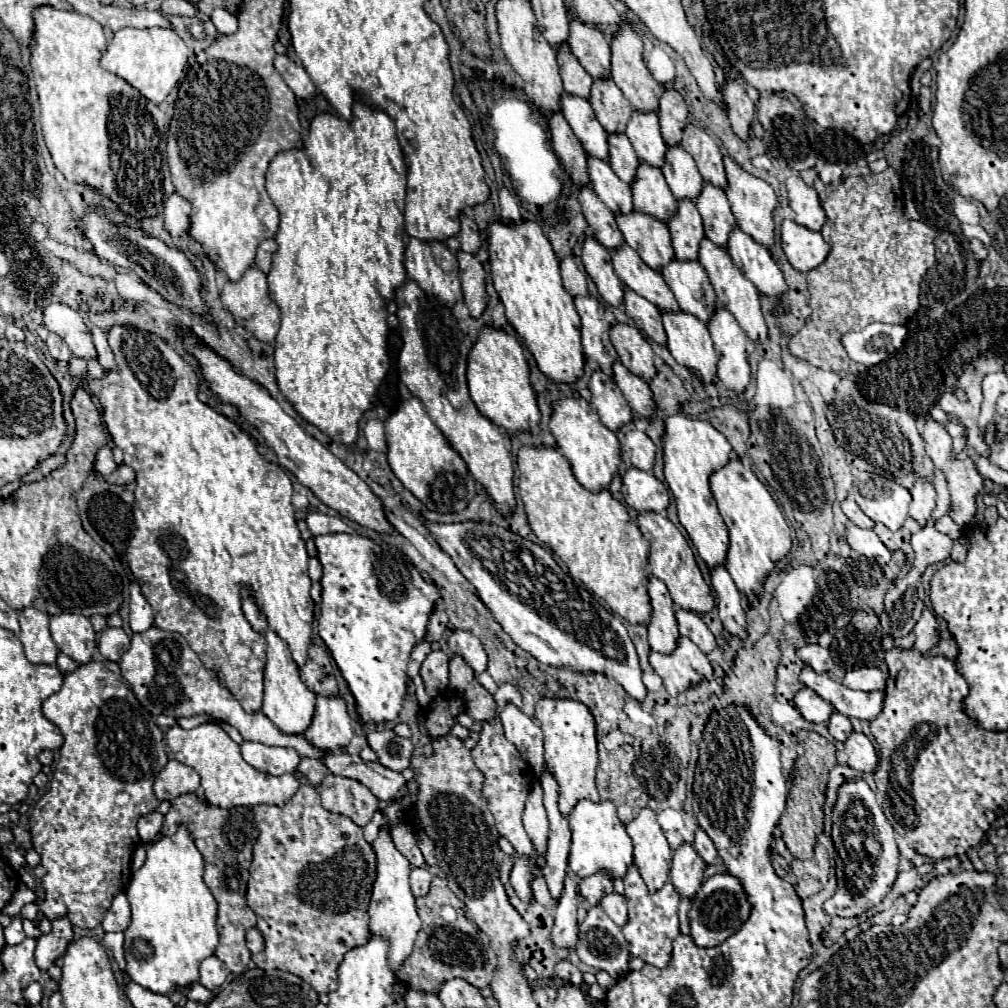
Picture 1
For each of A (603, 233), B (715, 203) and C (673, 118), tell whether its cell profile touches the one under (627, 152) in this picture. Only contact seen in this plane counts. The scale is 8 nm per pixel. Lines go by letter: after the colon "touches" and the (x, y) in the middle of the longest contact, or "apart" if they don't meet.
A: apart
B: apart
C: apart

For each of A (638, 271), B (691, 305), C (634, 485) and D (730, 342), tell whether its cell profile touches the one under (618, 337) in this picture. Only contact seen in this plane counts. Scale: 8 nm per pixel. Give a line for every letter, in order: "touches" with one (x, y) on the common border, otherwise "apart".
A: apart
B: apart
C: apart
D: apart

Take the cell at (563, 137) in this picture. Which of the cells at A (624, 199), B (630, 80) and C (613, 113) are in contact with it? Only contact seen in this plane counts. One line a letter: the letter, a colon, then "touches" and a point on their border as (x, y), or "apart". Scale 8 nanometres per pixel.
A: touches (587, 171)
B: apart
C: apart

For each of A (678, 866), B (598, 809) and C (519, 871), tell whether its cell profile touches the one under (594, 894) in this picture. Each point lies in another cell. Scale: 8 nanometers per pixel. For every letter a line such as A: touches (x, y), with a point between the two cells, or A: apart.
A: apart
B: touches (597, 873)
C: apart

